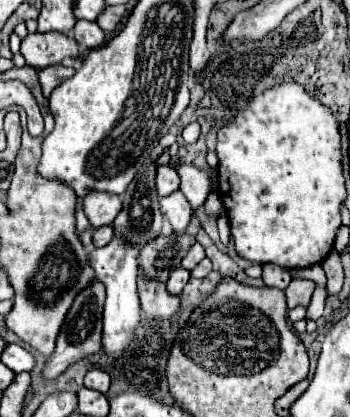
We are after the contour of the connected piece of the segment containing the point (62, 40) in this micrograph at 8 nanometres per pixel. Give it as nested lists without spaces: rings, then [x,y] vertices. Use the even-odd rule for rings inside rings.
[[[46,32],[46,34],[28,34],[22,40],[20,54],[34,68],[46,68],[50,64],[60,64],[64,58],[78,58],[78,42],[62,32]]]

